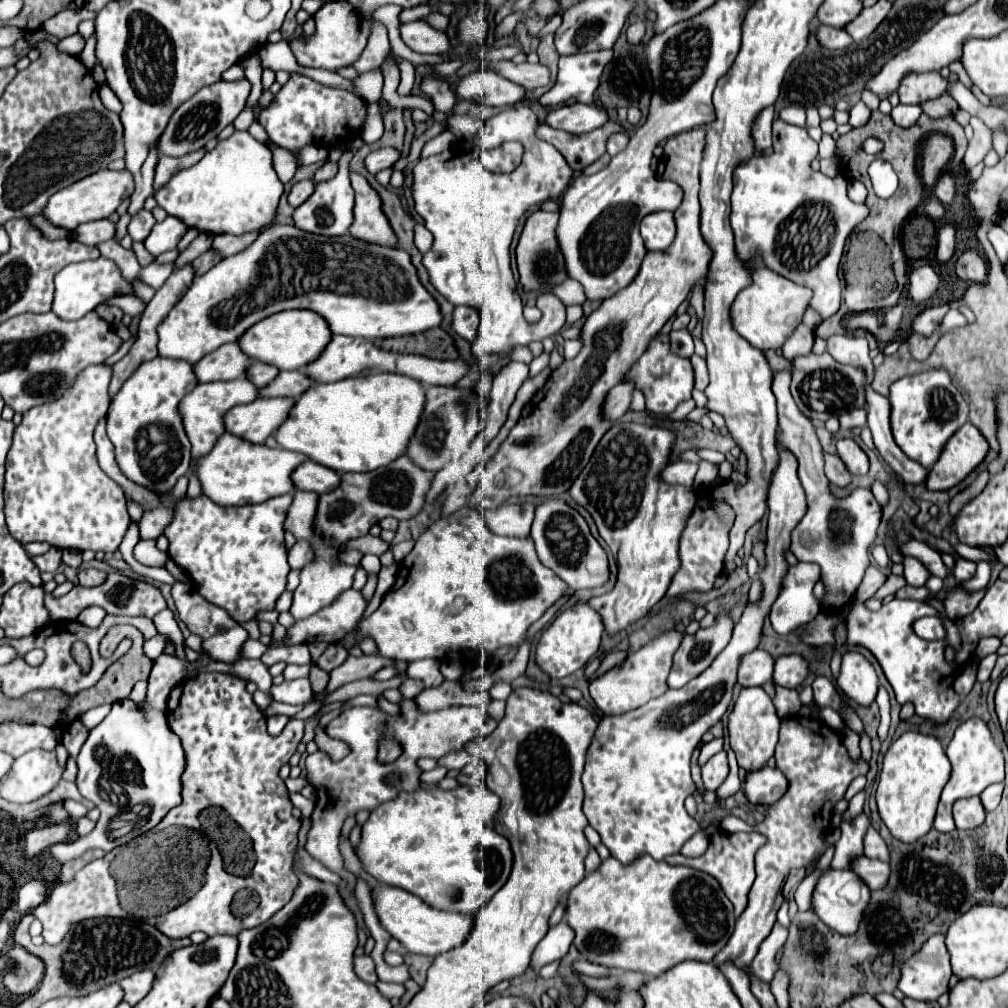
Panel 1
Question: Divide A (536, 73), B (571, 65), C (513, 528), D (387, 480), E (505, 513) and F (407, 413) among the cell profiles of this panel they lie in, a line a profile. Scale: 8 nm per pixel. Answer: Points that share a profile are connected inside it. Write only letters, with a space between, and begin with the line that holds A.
A
B
C E
D
F

